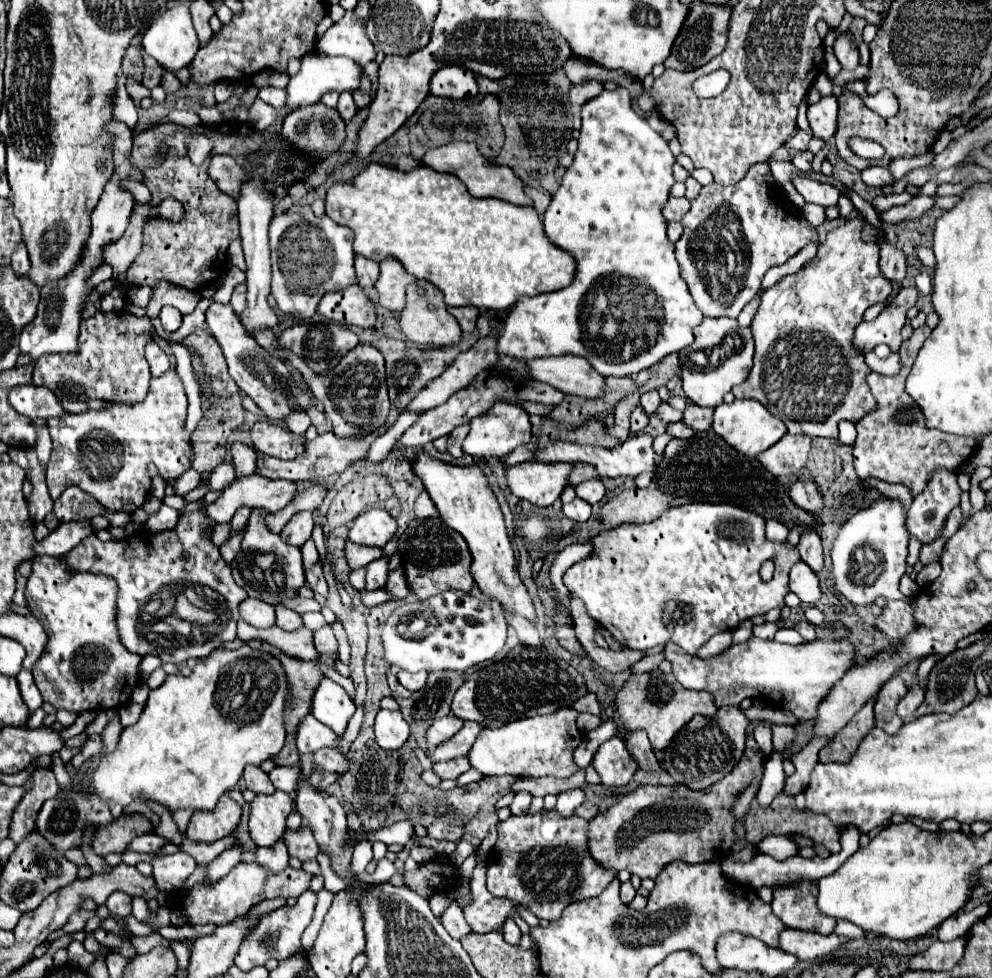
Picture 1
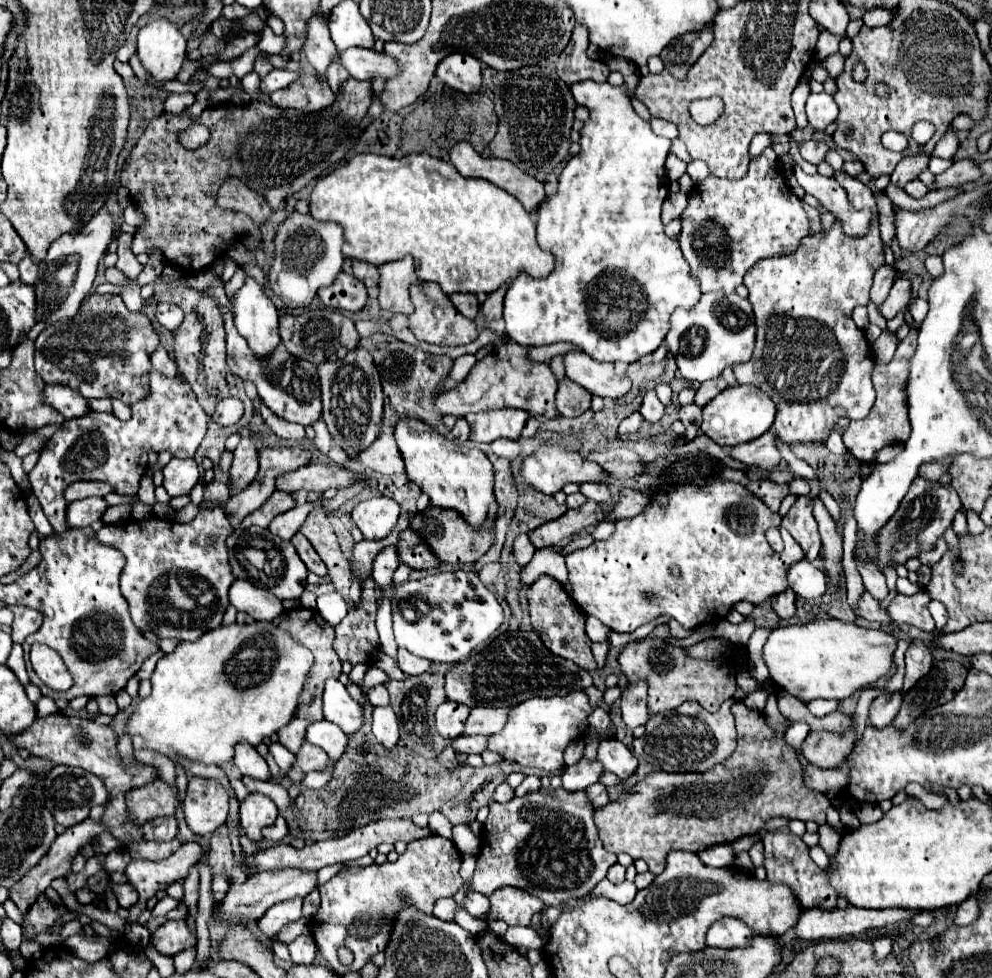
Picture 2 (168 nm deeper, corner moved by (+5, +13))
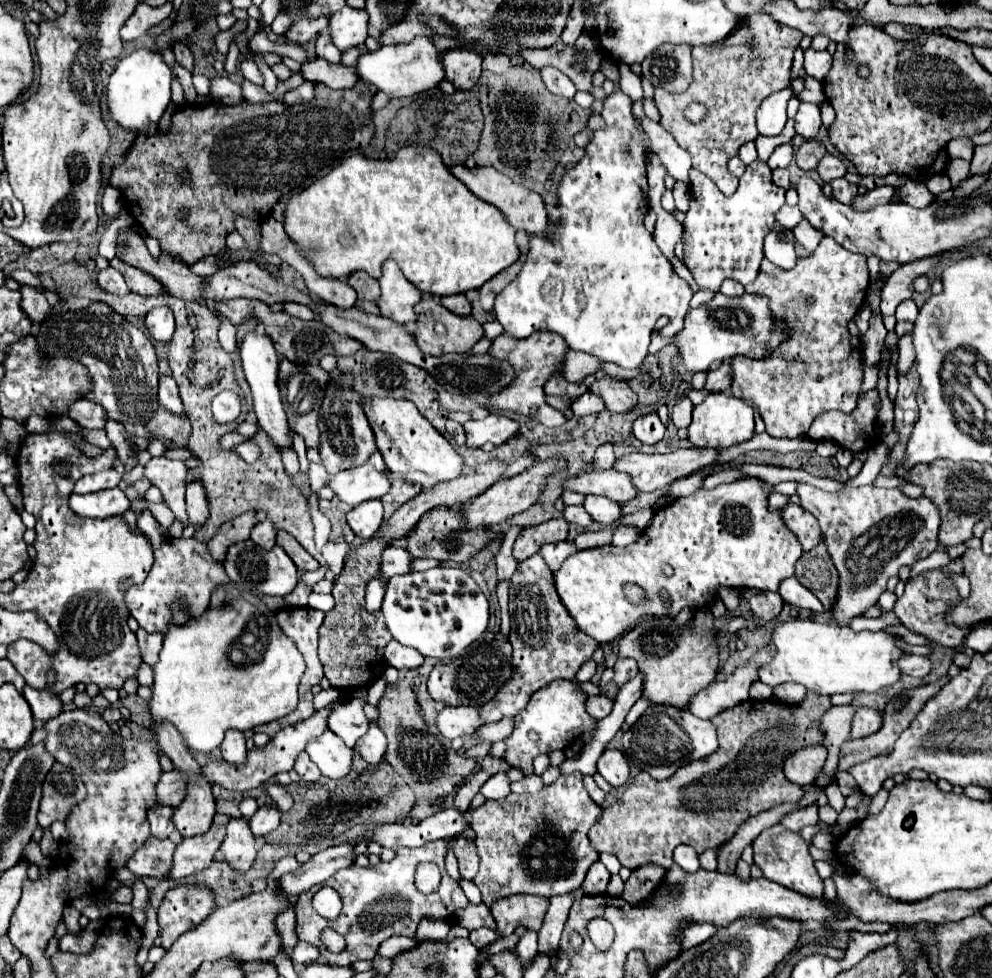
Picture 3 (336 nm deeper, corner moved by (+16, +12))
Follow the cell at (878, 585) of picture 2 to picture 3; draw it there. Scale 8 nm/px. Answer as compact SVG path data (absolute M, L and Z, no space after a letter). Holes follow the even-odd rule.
M908 654L908 656L900 658L898 664L900 664L900 670L902 670L904 674L916 676L916 678L924 678L924 676L930 672L930 668L932 668L932 664L930 664L928 658L924 658L924 656L914 656L914 654Z

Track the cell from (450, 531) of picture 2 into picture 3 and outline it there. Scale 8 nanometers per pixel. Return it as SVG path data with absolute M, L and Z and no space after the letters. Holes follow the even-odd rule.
M554 456L518 476L512 476L512 478L500 478L492 488L488 488L484 494L472 498L466 502L464 506L464 516L466 516L466 522L468 522L468 528L476 528L476 526L492 526L494 522L506 522L510 516L514 514L520 514L524 510L528 510L536 500L538 496L544 492L546 488L546 478L558 470L564 468L564 460L560 460L560 456Z

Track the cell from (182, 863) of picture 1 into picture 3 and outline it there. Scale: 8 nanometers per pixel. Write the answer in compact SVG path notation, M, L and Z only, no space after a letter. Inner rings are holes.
M150 838L148 844L144 844L128 862L126 868L142 878L142 880L162 880L168 876L174 856L174 842L172 840L160 840Z

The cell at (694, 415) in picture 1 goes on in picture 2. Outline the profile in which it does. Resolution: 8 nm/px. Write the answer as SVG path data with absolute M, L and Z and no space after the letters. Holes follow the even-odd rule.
M717 377L717 379L711 379L711 381L705 381L699 389L697 389L697 393L695 393L695 405L697 407L705 407L713 397L717 397L723 389L727 389L727 383L721 379L721 377Z

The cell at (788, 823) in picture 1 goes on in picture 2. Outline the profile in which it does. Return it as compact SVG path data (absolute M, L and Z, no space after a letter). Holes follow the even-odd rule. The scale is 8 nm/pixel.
M735 703L731 711L737 723L737 749L725 763L711 767L705 773L653 771L641 783L637 783L633 791L627 791L619 795L617 801L595 809L595 825L599 829L599 839L607 851L615 855L627 853L633 859L643 859L647 861L649 871L653 875L659 875L665 867L665 857L669 851L681 849L699 853L711 845L733 843L745 835L757 835L757 831L765 825L769 817L815 821L817 825L827 823L825 813L831 807L831 801L825 793L811 791L803 785L803 767L795 757L797 753L785 745L783 733L773 733L765 723L763 713L753 711L743 703Z

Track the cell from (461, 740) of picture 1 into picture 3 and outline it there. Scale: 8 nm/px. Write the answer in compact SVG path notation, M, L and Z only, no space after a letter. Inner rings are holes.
M540 554L520 562L510 578L510 616L512 630L508 640L512 644L512 680L508 680L508 684L504 684L504 688L480 708L484 722L498 722L504 716L516 716L516 712L528 704L530 696L554 678L574 680L578 668L592 658L598 648L596 640L576 628L554 588L552 572Z

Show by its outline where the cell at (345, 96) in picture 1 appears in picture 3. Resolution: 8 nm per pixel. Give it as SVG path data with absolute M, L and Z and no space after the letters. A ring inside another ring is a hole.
M324 28L324 32L320 32L318 40L316 40L316 56L324 58L332 64L340 64L340 50L332 44L332 32L328 32L328 28Z

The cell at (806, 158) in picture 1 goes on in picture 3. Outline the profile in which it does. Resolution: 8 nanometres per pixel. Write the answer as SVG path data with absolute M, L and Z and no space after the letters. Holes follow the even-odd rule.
M806 140L798 150L796 150L796 164L802 170L814 170L818 162L826 156L826 148L818 140Z

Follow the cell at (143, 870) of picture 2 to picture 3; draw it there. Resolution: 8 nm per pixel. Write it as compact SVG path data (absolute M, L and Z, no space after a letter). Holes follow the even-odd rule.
M216 814L216 820L208 834L202 834L196 838L184 838L182 844L176 848L168 878L180 880L180 878L186 878L190 874L196 874L196 872L208 868L224 840L226 824L230 818L232 816L228 816L228 814Z

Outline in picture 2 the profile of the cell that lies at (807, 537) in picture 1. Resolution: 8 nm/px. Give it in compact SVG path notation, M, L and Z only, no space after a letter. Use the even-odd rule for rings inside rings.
M809 495L797 497L791 511L783 517L783 527L791 533L791 537L801 545L805 557L815 561L821 553L821 539L817 531L817 521L811 513L811 499Z

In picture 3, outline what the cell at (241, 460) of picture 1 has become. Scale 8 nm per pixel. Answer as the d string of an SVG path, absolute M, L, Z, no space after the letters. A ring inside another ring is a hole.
M250 440L250 442L244 442L244 444L238 444L234 448L240 456L244 456L246 462L256 462L260 458L260 448Z

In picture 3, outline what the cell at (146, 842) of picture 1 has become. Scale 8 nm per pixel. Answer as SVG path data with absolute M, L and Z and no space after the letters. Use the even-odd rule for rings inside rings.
M158 804L148 810L148 822L152 828L152 836L168 838L172 834L172 830L174 830L172 814L174 814L174 808L168 808L164 804Z

